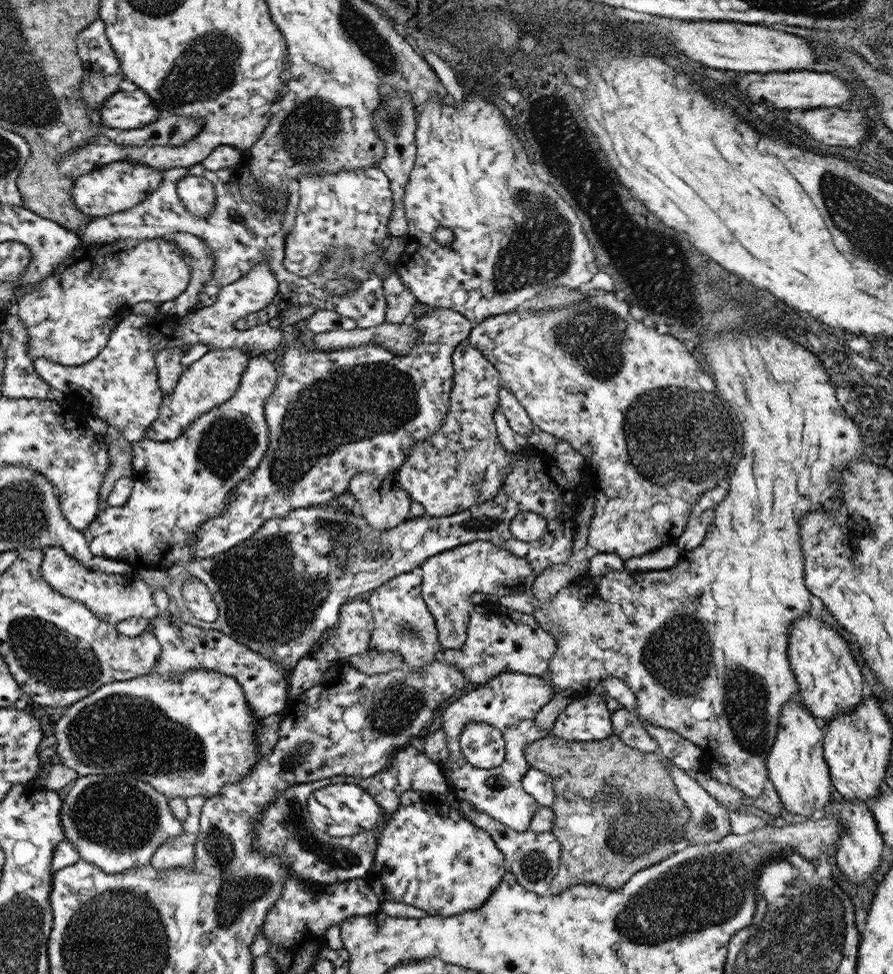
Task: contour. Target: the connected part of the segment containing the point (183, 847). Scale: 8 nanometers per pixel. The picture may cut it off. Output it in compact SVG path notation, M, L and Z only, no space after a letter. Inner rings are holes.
M204 796L186 797L188 817L182 821L183 833L160 846L151 856L150 864L156 870L191 868L195 865L195 847L199 836L199 820L206 798Z

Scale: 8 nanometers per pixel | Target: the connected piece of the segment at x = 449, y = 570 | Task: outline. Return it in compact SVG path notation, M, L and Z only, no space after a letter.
M474 541L460 545L450 550L432 555L420 566L423 572L421 595L426 603L427 609L434 617L438 640L444 648L462 648L467 639L467 626L469 625L470 613L473 612L474 604L472 596L476 592L493 596L516 596L529 592L533 583L538 578L535 570L527 563L525 558L518 558L511 552L488 541Z

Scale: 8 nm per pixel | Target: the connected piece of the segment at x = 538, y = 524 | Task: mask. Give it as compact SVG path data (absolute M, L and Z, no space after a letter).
M534 511L519 512L509 526L510 534L521 542L545 542L549 537L547 520Z

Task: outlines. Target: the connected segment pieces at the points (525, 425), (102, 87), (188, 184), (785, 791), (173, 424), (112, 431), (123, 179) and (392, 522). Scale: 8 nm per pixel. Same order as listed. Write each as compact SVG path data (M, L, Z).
M500 384L497 400L499 400L498 408L503 412L514 432L527 437L535 431L526 409L518 402L518 399L506 385Z
M87 72L81 82L81 95L91 115L100 112L103 102L112 96L112 93L120 91L118 83L124 80L120 72L110 76L101 72Z
M185 176L176 183L176 190L189 214L198 217L202 222L217 205L215 187L207 177Z
M799 695L793 696L780 714L778 734L766 759L768 778L772 781L784 808L791 814L813 819L815 810L824 810L832 801L829 768L823 753L825 726L807 710Z
M237 348L209 350L196 360L178 379L171 394L164 394L158 418L146 428L144 439L157 442L176 441L199 416L230 400L238 390L250 356Z
M108 427L108 434L104 436L106 440L106 444L108 446L108 454L110 457L111 465L103 478L102 484L100 484L100 492L98 492L98 512L96 513L96 517L98 517L98 513L104 511L108 506L106 504L106 500L108 500L108 495L114 486L114 483L124 477L130 477L133 473L132 470L132 459L133 459L133 444L126 441L124 439L124 435L117 428Z
M131 161L100 165L92 172L80 175L71 186L71 197L77 209L91 218L104 218L134 208L162 184L163 171Z
M396 471L380 477L380 480L375 478L375 474L356 474L350 481L348 489L351 496L355 497L358 511L377 531L382 532L397 527L408 519L412 498L397 481Z

